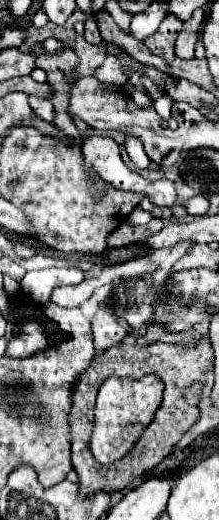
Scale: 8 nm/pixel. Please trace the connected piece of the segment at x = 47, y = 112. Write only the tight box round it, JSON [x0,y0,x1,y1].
[29,97,53,123]

